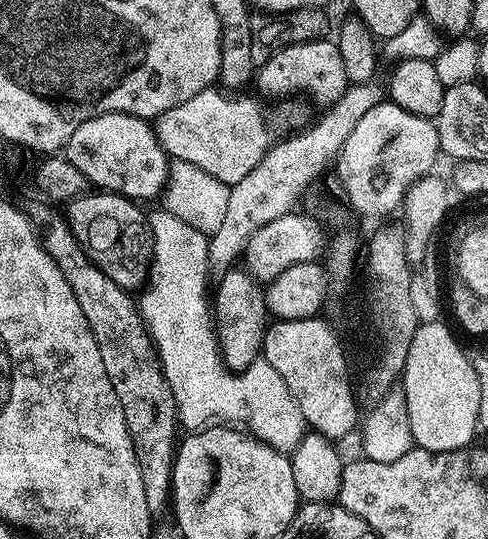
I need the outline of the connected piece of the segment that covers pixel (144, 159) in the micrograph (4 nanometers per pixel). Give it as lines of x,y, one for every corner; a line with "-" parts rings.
111,112
90,118
90,122
82,122
70,134
62,152
71,164
78,166
93,189
115,192
130,200
145,202
159,197
168,183
170,157
160,145
155,127
138,116

